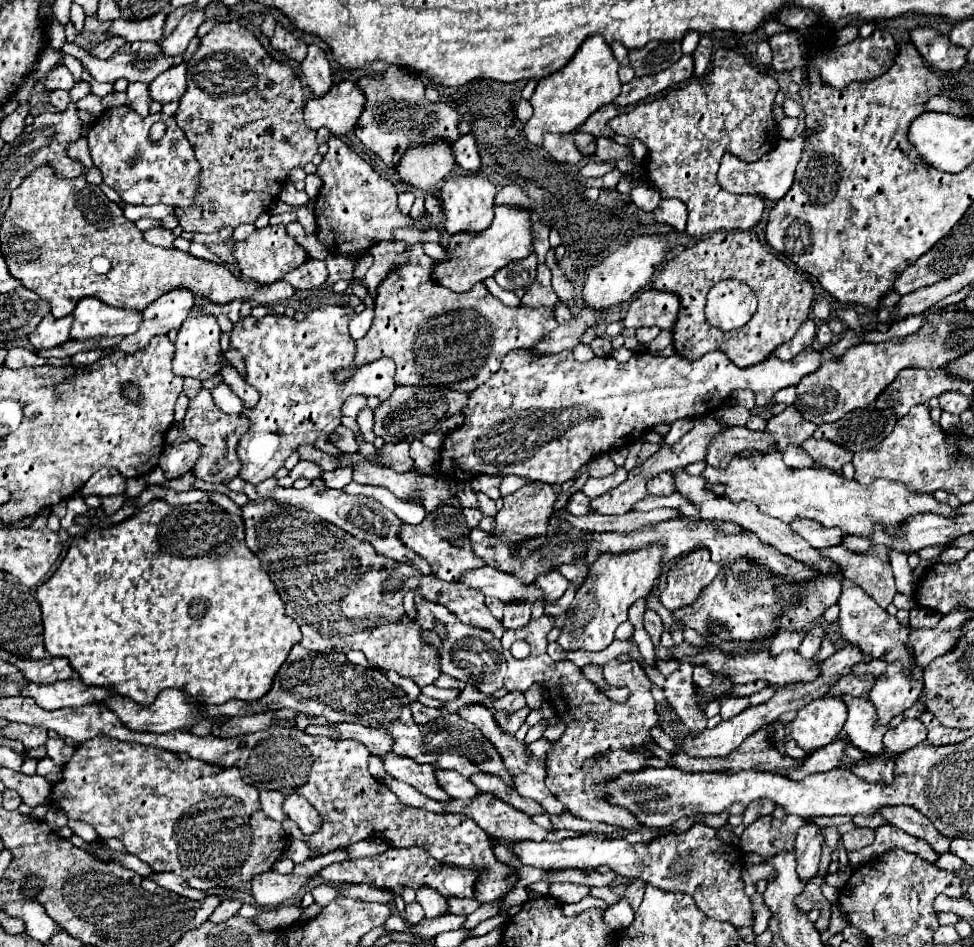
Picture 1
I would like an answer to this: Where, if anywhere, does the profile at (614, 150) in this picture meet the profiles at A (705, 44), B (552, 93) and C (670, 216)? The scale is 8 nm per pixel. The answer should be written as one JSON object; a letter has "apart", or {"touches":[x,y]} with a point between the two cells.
{"A":"apart","B":"apart","C":"apart"}

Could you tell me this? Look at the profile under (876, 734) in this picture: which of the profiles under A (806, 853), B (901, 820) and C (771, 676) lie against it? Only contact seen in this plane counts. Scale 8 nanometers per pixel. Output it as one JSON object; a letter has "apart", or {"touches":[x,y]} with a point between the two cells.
{"A":"apart","B":"apart","C":"apart"}

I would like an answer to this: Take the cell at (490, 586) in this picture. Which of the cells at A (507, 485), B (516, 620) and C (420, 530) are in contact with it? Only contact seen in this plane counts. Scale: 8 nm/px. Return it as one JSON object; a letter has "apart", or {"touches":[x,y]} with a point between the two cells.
{"A":"apart","B":{"touches":[518,601]},"C":{"touches":[469,570]}}

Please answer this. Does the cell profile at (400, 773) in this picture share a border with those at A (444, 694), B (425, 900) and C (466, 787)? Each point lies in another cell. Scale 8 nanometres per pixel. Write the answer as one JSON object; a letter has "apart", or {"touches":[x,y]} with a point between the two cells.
{"A":"apart","B":"apart","C":{"touches":[438,783]}}

